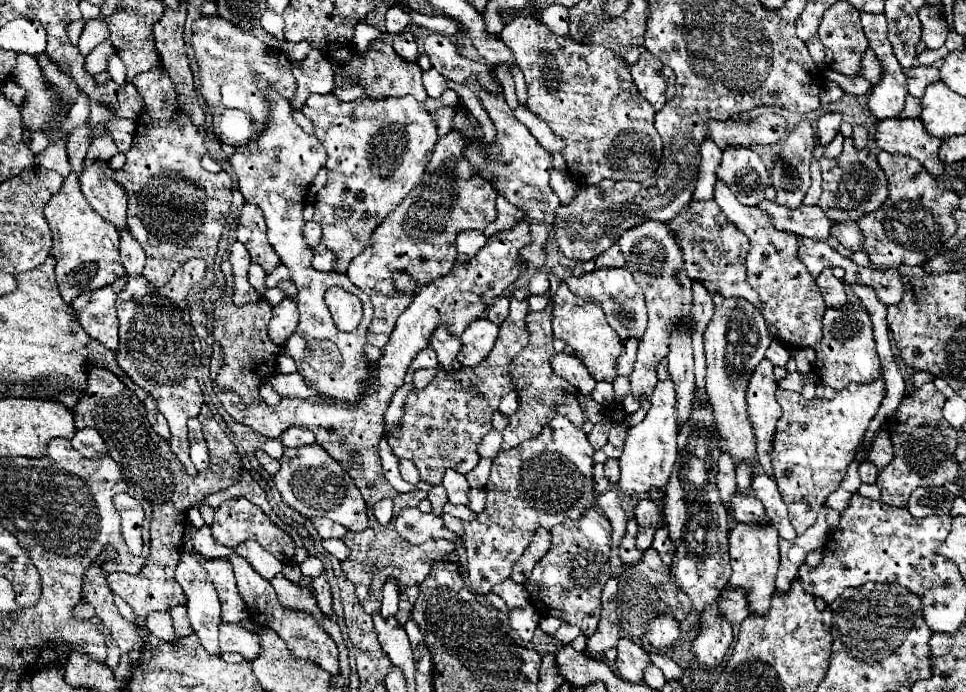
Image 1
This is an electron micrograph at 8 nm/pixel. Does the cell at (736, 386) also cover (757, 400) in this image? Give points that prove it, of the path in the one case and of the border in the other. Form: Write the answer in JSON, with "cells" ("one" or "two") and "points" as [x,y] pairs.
{"cells":"two","points":[[757,465],[758,455],[755,445],[755,434],[747,411],[746,390],[752,372],[756,369],[756,366],[759,366],[759,363],[765,357]]}

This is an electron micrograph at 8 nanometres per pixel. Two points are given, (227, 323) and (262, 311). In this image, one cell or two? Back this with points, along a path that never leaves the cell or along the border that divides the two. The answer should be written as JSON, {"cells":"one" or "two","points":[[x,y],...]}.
{"cells":"one","points":[[248,322]]}

